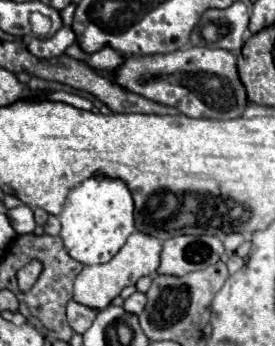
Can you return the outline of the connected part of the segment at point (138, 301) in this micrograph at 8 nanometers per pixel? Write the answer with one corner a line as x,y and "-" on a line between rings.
138,291
124,301
124,309
128,313
134,313
134,315
140,315
142,309
144,309
144,305
146,305
146,295
144,293
138,293

